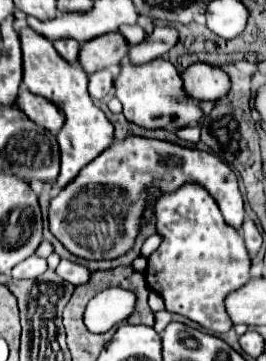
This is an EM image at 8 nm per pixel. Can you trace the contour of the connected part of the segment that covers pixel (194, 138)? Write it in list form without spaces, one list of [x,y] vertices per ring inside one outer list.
[[[198,126],[180,128],[180,130],[176,130],[176,136],[178,136],[180,140],[186,140],[186,142],[192,142],[192,144],[196,144],[196,142],[200,140],[200,128],[198,128]]]

